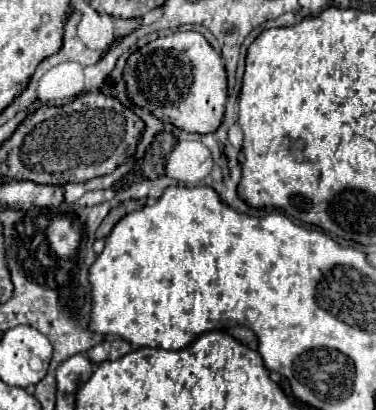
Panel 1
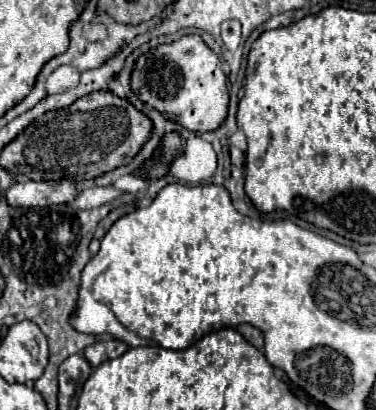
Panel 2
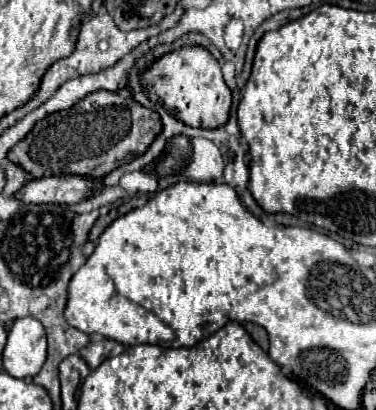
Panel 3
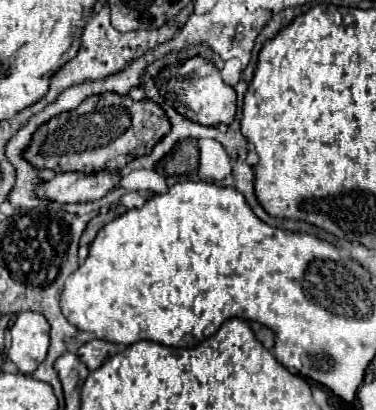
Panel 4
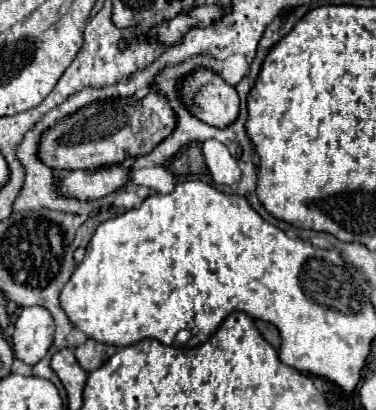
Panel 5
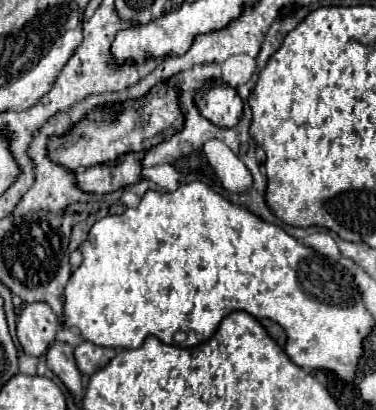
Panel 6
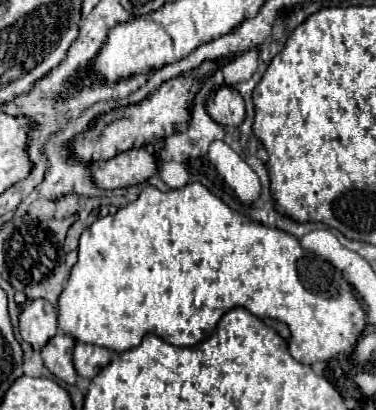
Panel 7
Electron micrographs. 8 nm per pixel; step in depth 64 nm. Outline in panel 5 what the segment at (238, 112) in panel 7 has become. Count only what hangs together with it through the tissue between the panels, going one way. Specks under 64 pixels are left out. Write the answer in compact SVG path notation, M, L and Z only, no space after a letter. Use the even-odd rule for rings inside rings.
M206 72L204 74L204 84L200 88L200 92L194 96L196 106L200 106L200 110L196 110L198 118L204 120L206 124L212 124L216 128L226 128L230 126L240 112L240 98L238 92L234 90L234 86L226 84L218 74L214 72Z

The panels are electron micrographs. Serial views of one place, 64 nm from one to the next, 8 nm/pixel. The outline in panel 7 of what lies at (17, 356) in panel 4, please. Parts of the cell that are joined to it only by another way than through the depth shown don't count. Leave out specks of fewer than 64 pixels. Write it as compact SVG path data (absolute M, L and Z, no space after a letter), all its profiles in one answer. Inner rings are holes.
M38 298L24 306L20 314L20 334L32 344L34 350L40 350L54 334L58 332L58 310L48 300Z

